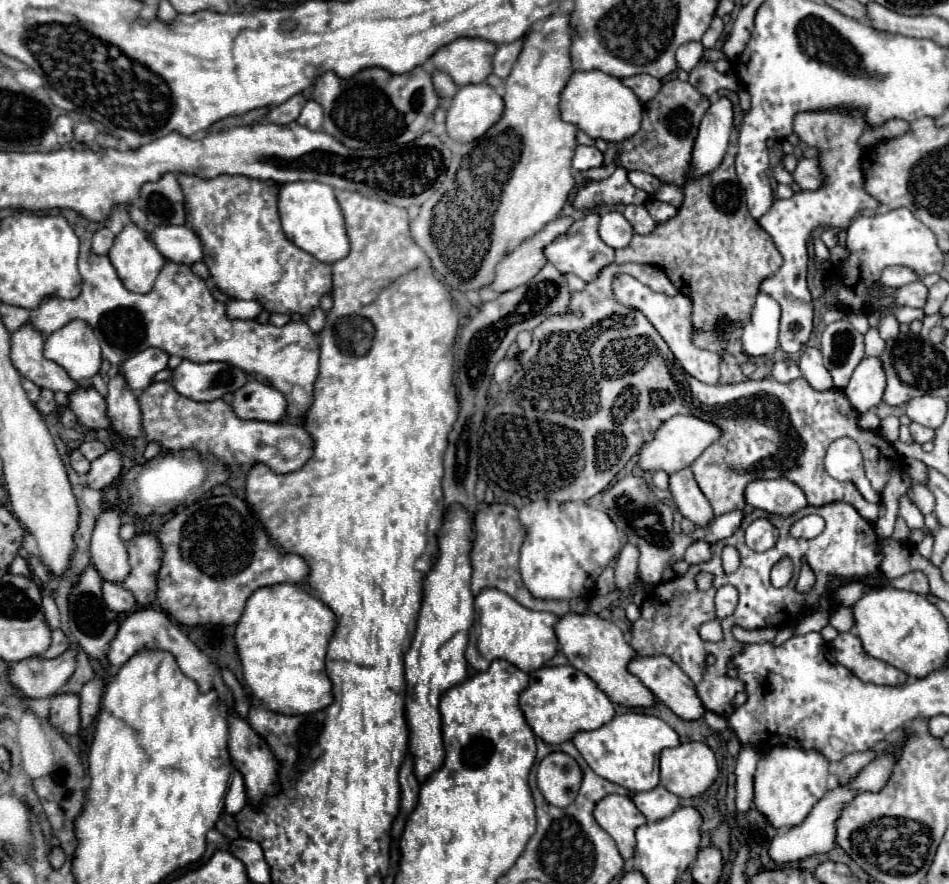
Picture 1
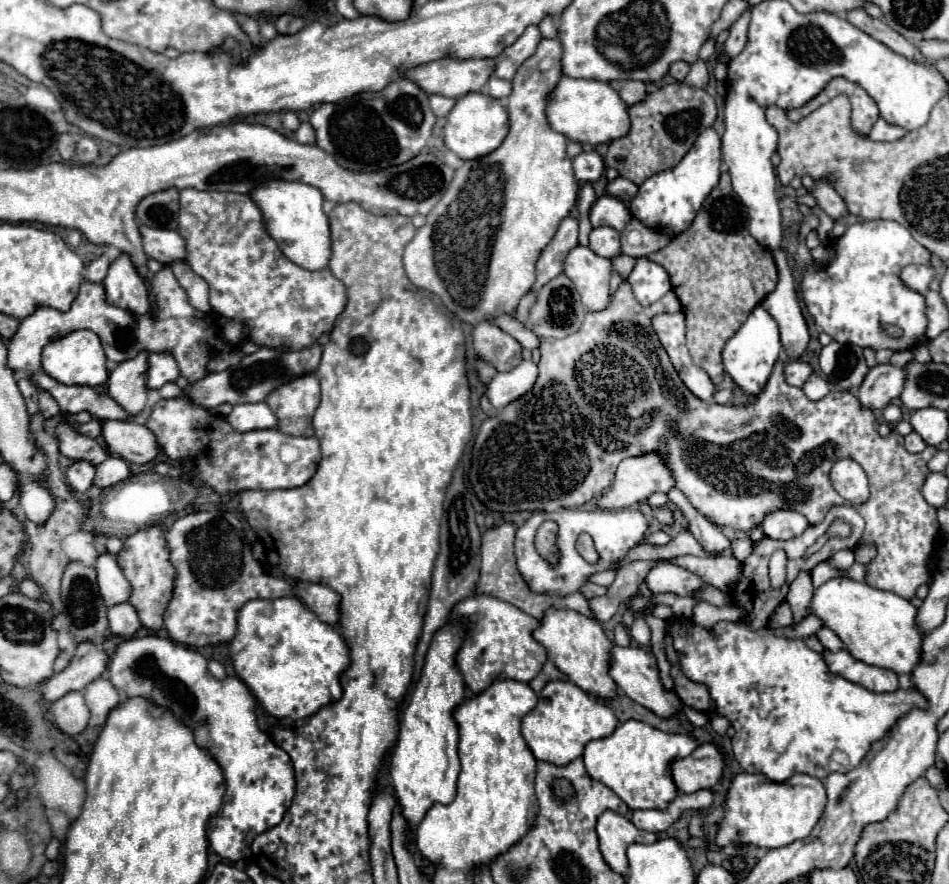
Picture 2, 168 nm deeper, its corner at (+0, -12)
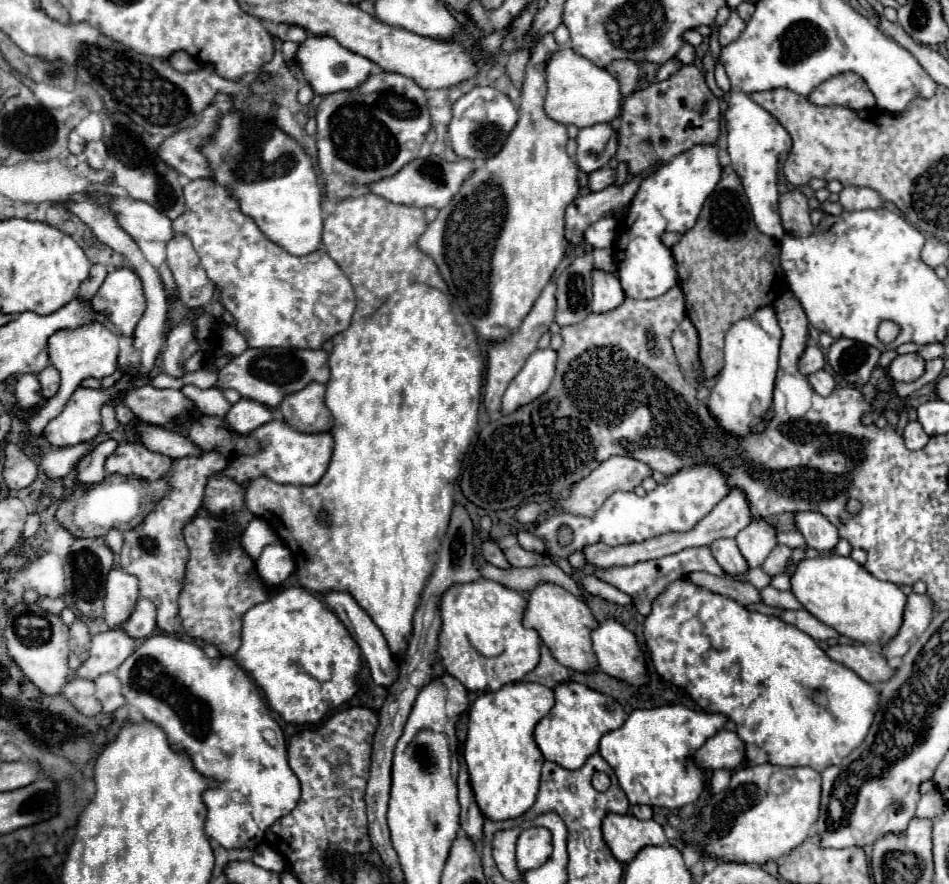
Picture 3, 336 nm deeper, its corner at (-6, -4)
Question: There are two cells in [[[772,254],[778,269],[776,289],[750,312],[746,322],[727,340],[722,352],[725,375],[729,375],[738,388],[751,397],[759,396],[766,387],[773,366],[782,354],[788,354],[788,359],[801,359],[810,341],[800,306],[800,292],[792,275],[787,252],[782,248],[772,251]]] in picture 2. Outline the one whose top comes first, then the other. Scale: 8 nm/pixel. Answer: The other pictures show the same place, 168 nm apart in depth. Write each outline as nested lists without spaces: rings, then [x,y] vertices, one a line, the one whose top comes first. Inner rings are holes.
[[[782,248],[781,250],[772,251],[772,254],[778,269],[778,282],[776,283],[776,289],[762,301],[761,305],[778,323],[780,341],[783,347],[782,354],[784,356],[788,354],[786,356],[788,359],[801,359],[803,352],[808,347],[810,333],[800,306],[800,292],[798,292],[798,287],[794,281],[786,250]]]
[[[756,306],[750,312],[746,322],[727,340],[722,352],[725,375],[738,385],[738,388],[751,397],[759,396],[772,374],[773,366],[782,356],[778,323],[762,308]]]

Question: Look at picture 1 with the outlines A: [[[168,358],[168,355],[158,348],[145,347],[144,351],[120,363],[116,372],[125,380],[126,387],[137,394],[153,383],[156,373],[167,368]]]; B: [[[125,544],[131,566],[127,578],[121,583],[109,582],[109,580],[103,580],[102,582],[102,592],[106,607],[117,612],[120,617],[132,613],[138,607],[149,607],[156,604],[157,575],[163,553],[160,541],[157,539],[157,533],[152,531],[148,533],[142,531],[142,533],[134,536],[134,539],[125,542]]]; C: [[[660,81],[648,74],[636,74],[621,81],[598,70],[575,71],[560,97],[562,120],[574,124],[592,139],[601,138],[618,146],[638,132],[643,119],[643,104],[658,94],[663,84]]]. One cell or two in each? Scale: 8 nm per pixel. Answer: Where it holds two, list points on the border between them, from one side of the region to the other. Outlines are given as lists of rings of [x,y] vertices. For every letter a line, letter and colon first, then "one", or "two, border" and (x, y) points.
A: one
B: two, border (120, 583), (133, 595), (138, 606)
C: two, border (620, 81), (632, 91), (643, 103)

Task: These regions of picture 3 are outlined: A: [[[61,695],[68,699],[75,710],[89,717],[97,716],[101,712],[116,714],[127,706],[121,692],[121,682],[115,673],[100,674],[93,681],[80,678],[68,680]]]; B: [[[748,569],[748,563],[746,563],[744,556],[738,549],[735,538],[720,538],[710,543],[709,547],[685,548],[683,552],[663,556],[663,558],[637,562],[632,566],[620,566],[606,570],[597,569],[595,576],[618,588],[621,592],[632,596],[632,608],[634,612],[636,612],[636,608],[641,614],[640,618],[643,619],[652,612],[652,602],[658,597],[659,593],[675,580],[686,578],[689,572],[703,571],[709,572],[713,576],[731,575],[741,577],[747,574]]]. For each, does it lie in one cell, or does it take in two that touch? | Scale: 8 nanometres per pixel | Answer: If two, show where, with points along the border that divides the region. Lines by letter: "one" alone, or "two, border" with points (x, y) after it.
A: two, border (93, 680), (94, 696), (99, 701), (101, 711)
B: two, border (709, 546), (711, 555), (726, 575)

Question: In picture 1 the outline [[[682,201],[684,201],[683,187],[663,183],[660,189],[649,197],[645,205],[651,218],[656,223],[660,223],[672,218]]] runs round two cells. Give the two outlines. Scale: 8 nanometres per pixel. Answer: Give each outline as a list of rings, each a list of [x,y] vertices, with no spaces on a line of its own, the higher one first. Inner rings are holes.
[[[663,183],[652,197],[655,200],[661,200],[662,203],[672,204],[672,206],[678,208],[684,201],[683,187],[676,184]]]
[[[652,196],[649,197],[648,201],[645,203],[646,209],[648,210],[651,218],[656,222],[664,222],[669,220],[676,214],[678,208],[672,206],[672,204],[662,203],[661,200],[655,200]]]

